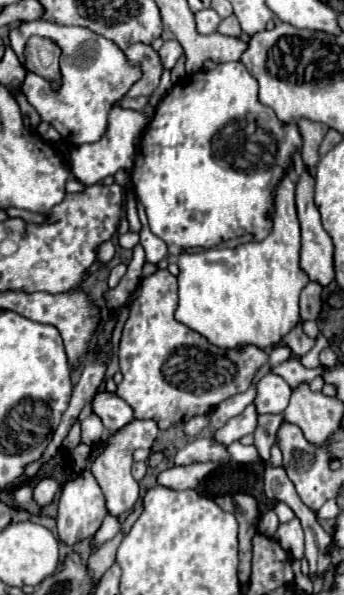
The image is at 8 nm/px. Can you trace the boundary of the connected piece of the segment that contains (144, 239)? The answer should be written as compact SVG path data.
M137 200L138 215L141 221L141 230L139 230L139 238L141 244L145 248L145 262L157 264L159 260L163 260L167 256L167 246L163 244L163 240L159 240L151 230L149 230L145 209L139 200Z

